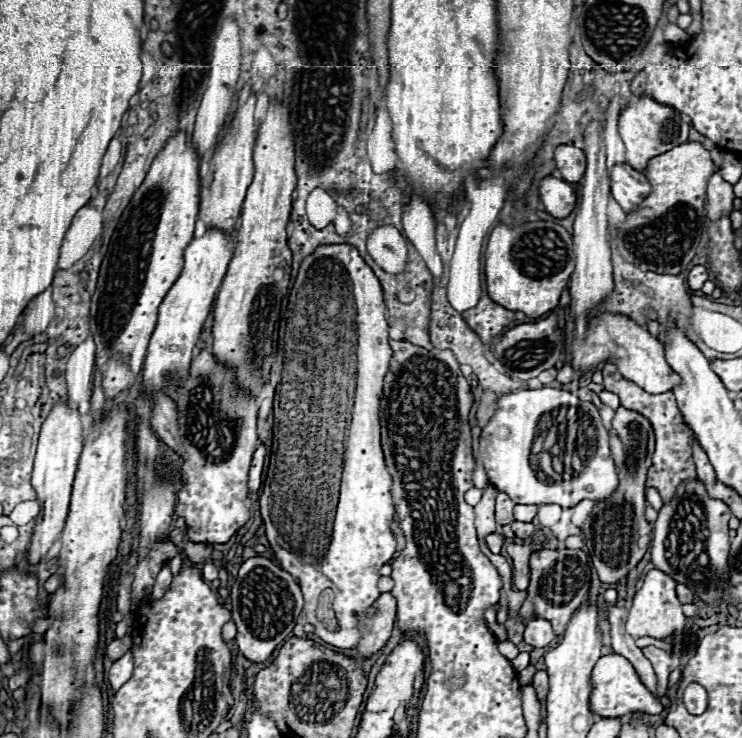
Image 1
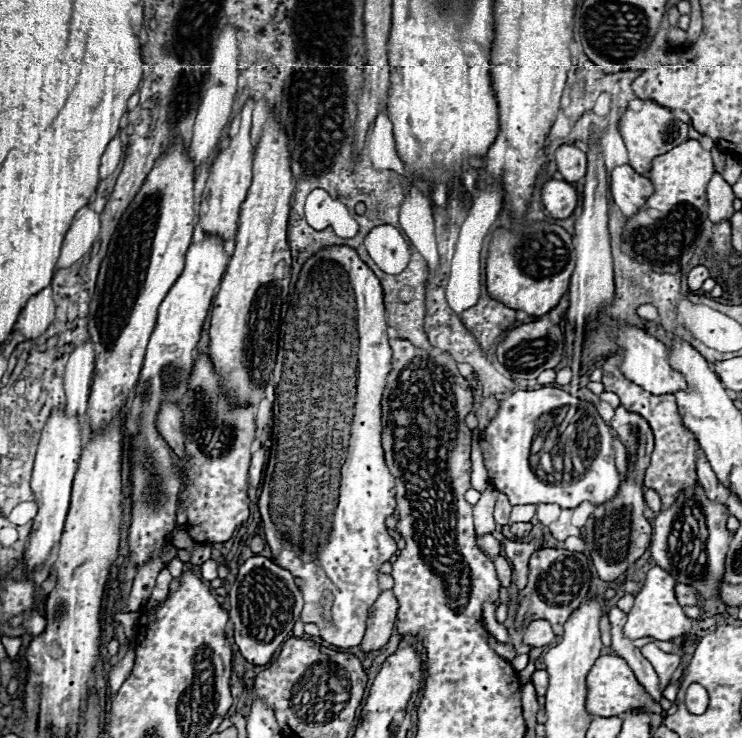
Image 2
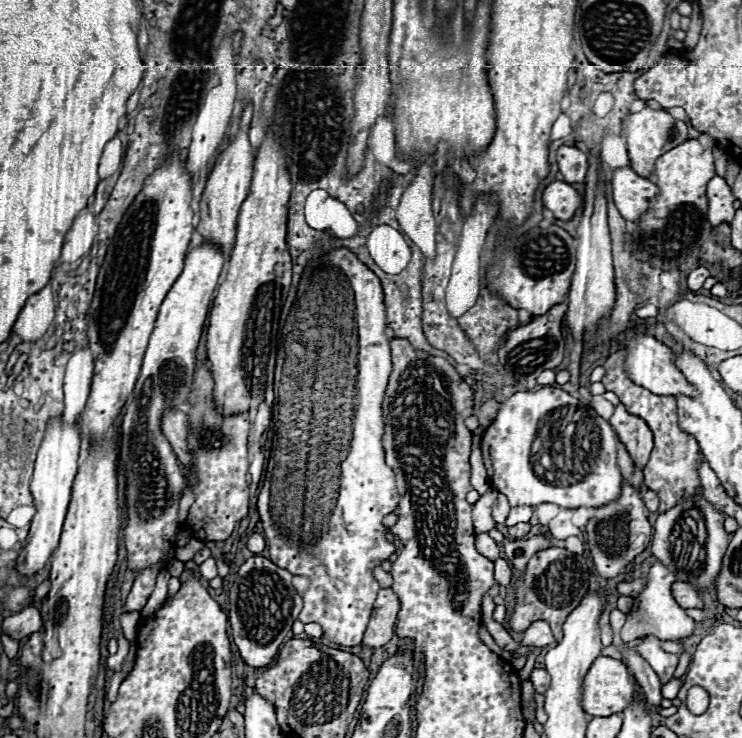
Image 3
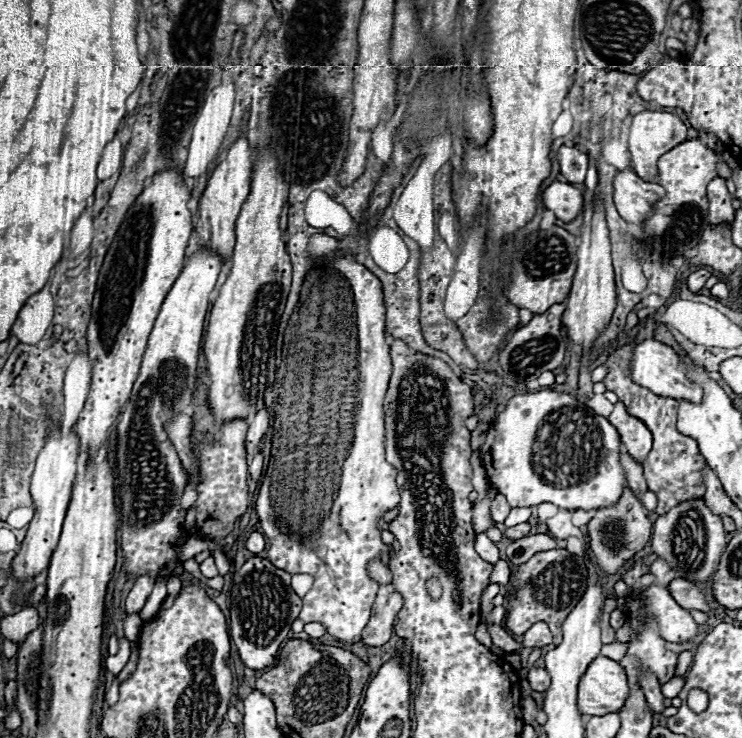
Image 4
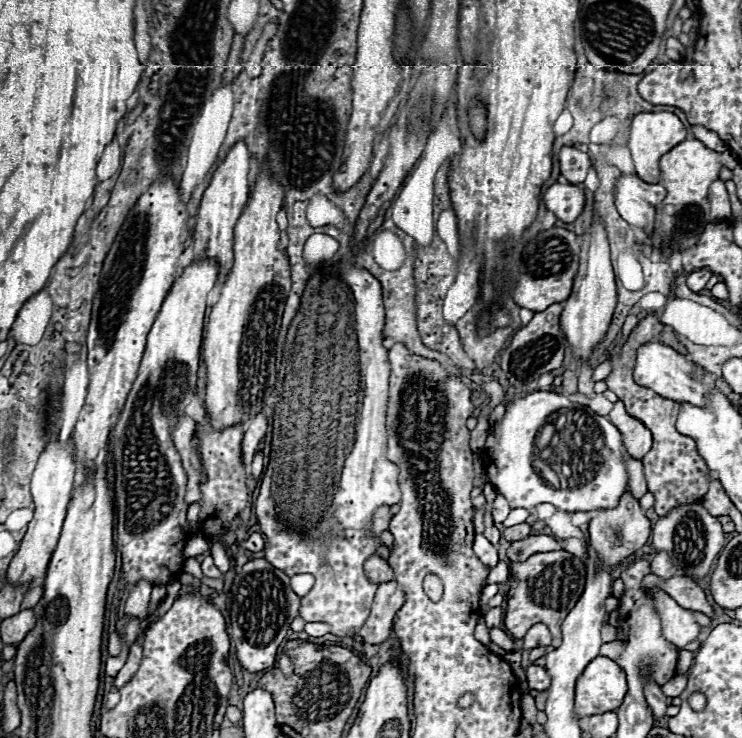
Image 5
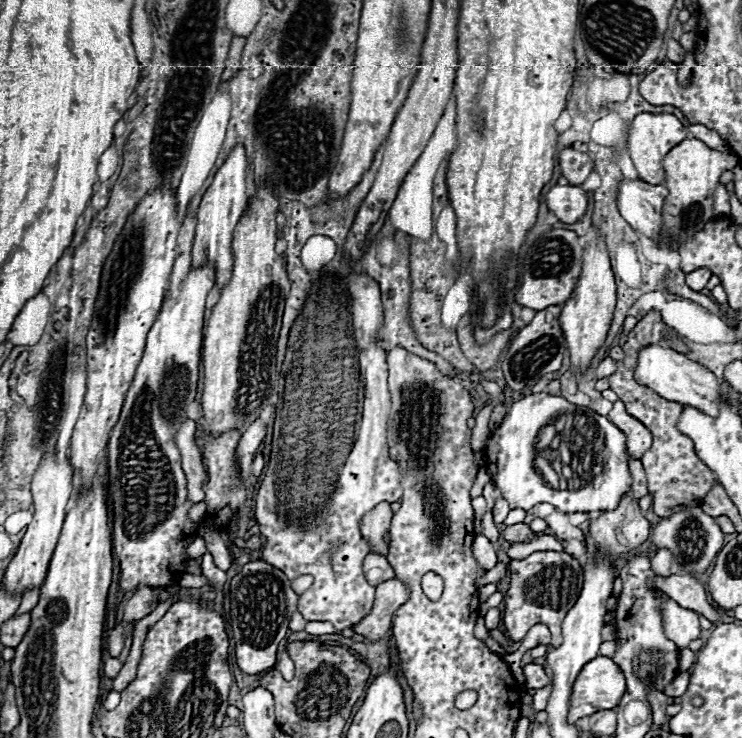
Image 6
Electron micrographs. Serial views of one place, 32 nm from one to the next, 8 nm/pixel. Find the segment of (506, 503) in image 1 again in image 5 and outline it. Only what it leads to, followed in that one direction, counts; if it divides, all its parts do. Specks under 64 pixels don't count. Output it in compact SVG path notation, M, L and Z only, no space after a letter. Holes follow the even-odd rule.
M496 496L496 500L492 502L492 518L494 518L494 522L504 522L508 512L510 512L510 506L508 506L506 498L504 496Z

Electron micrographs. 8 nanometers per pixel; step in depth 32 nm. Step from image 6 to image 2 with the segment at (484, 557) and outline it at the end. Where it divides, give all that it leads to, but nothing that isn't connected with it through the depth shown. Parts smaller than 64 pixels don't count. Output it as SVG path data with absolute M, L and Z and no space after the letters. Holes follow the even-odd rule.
M486 534L486 536L478 538L478 546L480 546L482 550L486 550L488 554L492 554L492 556L500 554L500 540L496 540L492 534Z

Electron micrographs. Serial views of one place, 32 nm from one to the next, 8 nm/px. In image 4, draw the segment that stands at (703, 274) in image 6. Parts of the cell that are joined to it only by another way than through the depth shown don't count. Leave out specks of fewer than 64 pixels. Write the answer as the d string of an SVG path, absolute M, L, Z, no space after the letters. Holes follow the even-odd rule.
M698 268L698 270L694 270L694 272L688 276L686 284L688 284L688 288L690 288L692 292L698 292L698 290L704 288L704 282L706 282L710 276L712 276L712 274L710 274L706 268Z

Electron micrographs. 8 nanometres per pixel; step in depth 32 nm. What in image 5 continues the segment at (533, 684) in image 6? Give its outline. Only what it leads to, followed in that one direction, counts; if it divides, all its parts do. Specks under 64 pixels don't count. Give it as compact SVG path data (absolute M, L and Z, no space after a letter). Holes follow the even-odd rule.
M528 666L528 668L526 668L526 676L528 676L528 686L530 686L532 690L542 692L542 690L546 690L546 688L550 686L550 676L548 676L546 670L540 668L540 666Z

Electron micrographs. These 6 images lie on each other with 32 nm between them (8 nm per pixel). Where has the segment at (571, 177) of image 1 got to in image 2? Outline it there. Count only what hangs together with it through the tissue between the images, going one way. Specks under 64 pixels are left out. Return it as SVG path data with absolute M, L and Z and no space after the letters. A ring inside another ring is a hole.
M562 144L562 146L558 146L554 156L556 156L558 172L564 176L566 182L580 182L584 178L584 174L586 174L586 154L580 148Z

